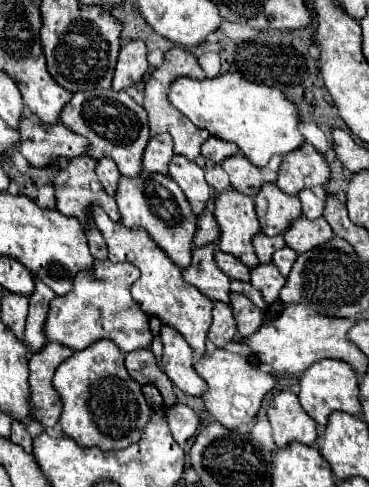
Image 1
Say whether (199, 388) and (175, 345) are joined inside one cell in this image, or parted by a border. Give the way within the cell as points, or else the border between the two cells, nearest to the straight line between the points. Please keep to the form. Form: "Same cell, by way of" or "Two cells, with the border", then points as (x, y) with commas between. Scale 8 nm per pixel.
Same cell, by way of (175, 368)

